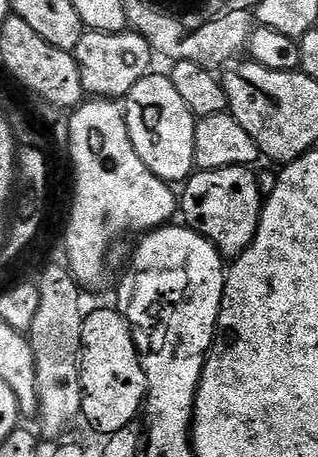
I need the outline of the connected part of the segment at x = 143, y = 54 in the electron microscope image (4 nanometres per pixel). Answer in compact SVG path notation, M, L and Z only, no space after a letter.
M127 28L120 32L96 32L86 30L80 36L80 44L72 51L76 64L80 68L82 89L95 98L125 99L138 81L148 73L156 61L156 55L148 40Z

